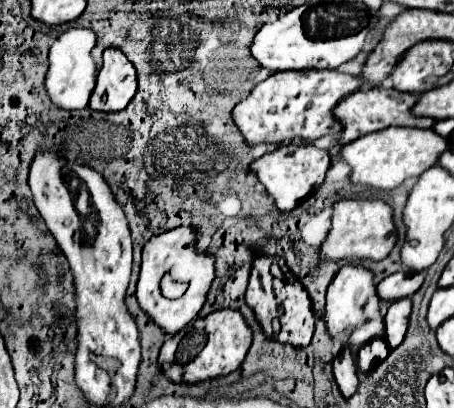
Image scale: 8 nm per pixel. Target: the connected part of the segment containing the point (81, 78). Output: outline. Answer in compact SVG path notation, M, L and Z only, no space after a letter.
M68 29L54 41L50 49L50 67L46 73L44 87L50 101L58 109L72 111L72 109L88 107L88 99L96 85L96 63L90 55L94 45L96 45L96 35L90 29Z

